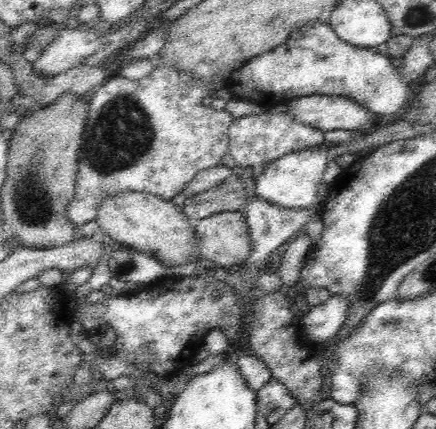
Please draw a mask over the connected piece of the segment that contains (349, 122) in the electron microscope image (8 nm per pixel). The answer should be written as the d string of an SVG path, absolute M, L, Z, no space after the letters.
M312 94L287 103L294 120L325 133L344 129L353 131L369 126L370 112L350 99L340 96Z

